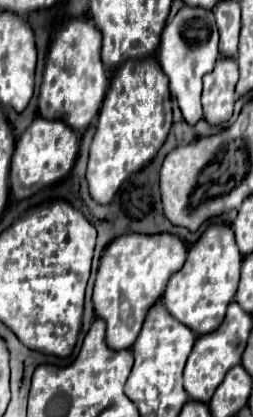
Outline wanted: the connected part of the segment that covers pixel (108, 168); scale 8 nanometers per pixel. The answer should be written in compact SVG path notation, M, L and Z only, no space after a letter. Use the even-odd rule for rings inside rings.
M155 57L123 63L111 79L89 151L87 185L99 205L109 205L121 183L153 161L169 135L171 123L169 83Z

